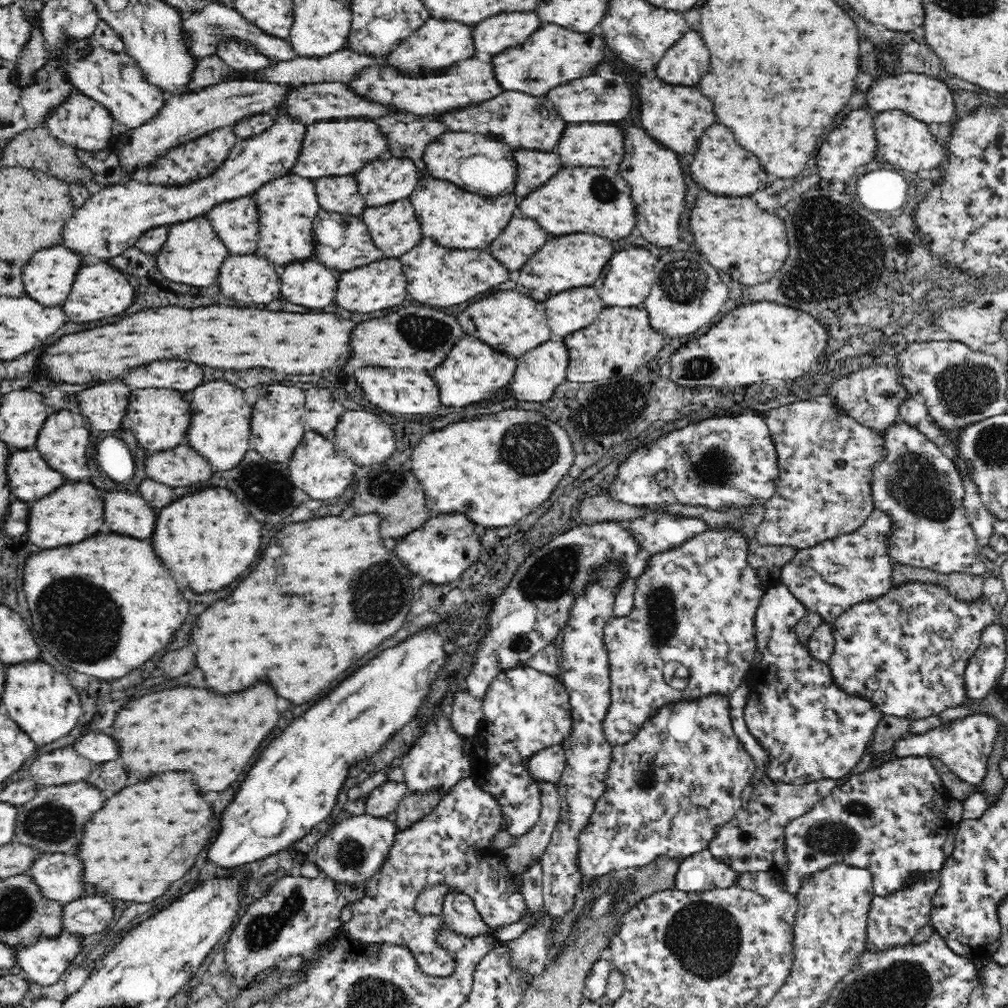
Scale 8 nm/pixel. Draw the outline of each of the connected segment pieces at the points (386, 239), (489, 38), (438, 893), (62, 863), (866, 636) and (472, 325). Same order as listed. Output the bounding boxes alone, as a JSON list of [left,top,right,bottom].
[[360,198,422,258],[474,12,540,54],[414,881,459,918],[26,854,82,905],[828,581,998,719],[458,289,550,356]]

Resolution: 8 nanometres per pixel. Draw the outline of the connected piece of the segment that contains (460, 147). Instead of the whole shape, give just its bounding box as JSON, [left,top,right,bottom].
[423,131,513,184]

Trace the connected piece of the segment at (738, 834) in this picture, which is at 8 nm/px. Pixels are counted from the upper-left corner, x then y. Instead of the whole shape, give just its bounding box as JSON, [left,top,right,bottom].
[709,684,836,877]

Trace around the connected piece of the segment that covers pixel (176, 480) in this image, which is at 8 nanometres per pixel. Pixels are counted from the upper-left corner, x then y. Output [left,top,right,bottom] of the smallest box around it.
[144,446,212,488]

